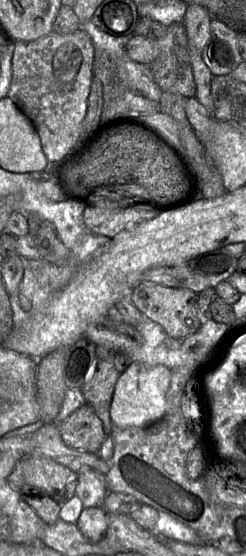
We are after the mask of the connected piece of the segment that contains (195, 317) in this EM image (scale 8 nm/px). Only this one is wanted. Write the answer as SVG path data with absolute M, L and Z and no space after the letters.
M150 281L138 283L130 293L132 303L140 312L159 324L172 338L183 340L201 327L197 308L197 293L183 287L167 287Z

